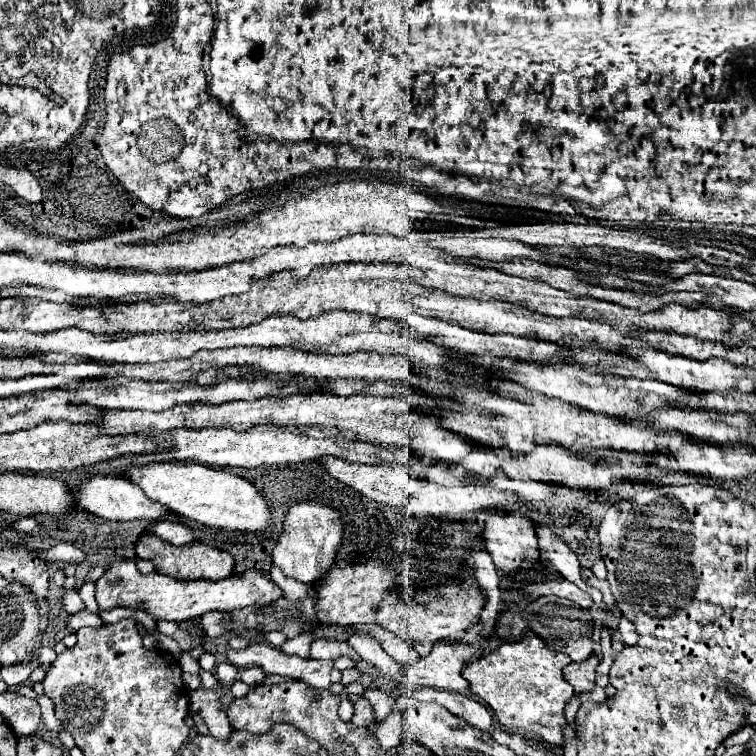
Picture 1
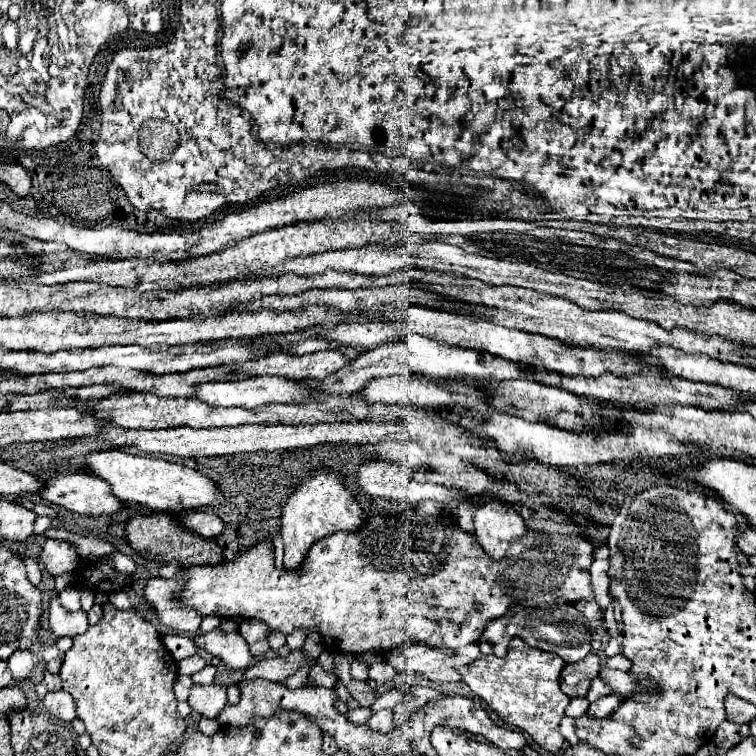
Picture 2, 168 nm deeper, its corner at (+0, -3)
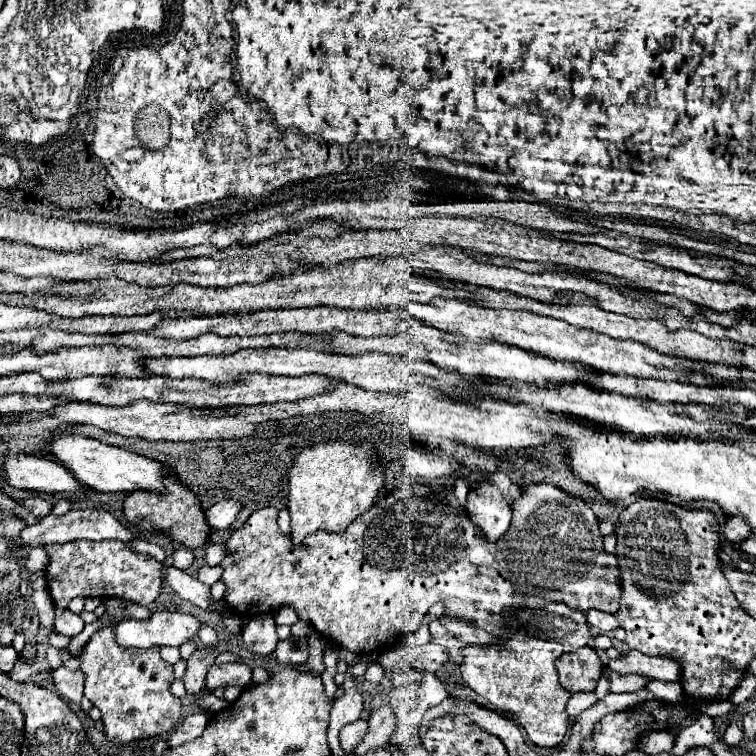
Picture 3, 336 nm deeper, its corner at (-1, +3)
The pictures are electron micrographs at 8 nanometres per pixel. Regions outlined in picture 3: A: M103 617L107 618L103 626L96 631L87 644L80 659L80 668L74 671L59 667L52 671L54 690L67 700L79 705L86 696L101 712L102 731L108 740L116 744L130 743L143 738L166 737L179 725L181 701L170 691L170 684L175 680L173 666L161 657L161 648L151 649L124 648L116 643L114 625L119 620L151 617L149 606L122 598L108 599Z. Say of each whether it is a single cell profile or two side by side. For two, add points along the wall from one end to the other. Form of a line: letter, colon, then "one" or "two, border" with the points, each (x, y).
A: two, border (80, 668), (84, 676), (83, 695)

